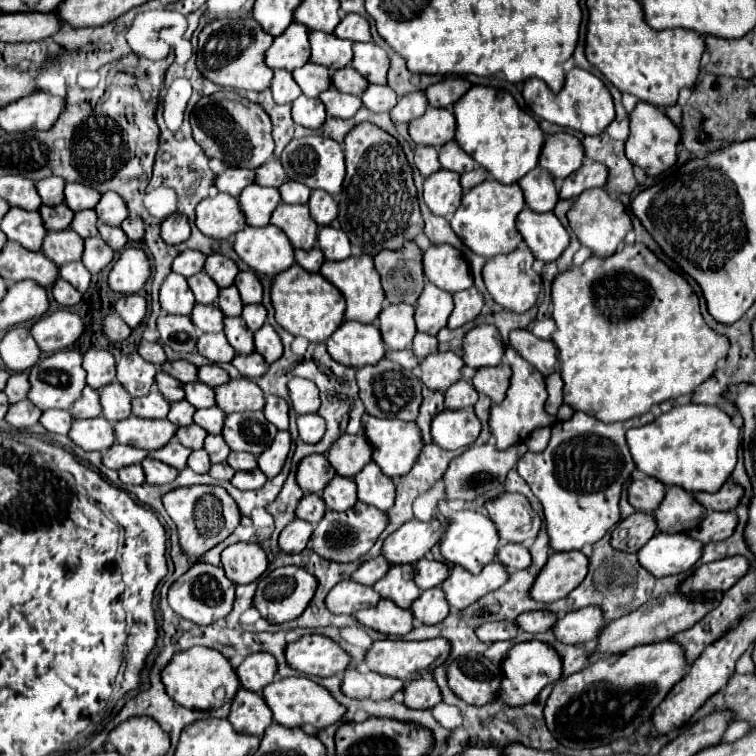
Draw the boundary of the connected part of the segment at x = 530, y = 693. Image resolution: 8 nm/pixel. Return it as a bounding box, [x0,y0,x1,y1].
[496,640,562,706]

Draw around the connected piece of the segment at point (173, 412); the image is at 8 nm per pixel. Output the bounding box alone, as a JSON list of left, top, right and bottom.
[168,400,196,426]

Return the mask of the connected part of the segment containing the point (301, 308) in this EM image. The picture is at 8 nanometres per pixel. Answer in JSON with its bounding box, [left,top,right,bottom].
[270,264,344,342]

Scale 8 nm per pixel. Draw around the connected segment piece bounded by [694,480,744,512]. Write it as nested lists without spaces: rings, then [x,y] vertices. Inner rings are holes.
[[[728,480],[718,492],[710,494],[710,492],[704,492],[704,494],[694,494],[694,498],[706,508],[706,510],[716,510],[716,512],[730,512],[738,506],[740,498],[742,498],[744,490],[740,484]]]

